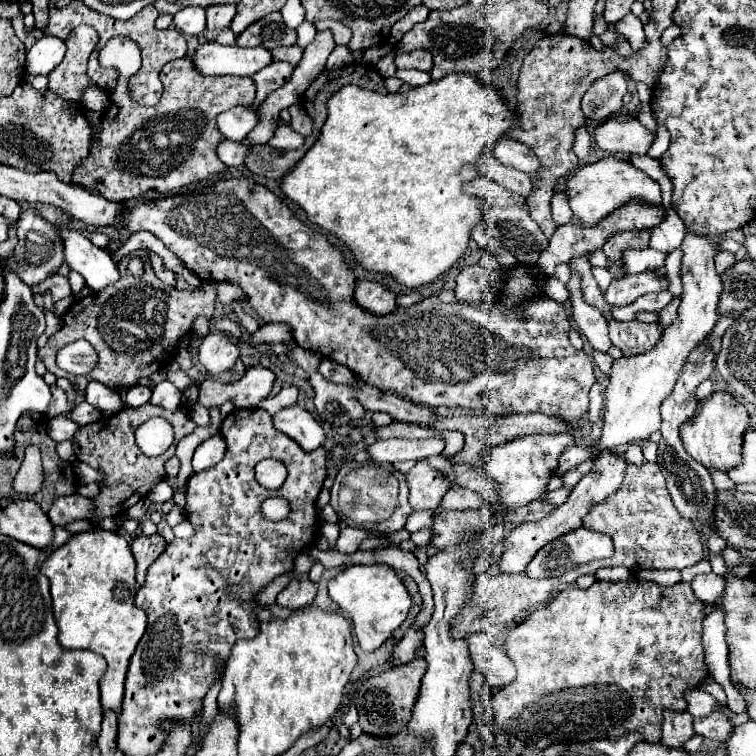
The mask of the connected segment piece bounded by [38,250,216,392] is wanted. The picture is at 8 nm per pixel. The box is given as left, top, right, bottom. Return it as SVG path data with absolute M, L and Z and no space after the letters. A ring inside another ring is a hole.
M136 250L128 256L122 256L118 266L120 266L118 282L106 286L104 290L96 294L76 300L62 316L62 328L48 338L42 350L38 350L38 356L44 360L48 372L70 378L70 382L78 384L82 392L88 380L100 380L104 386L110 386L110 388L116 388L116 386L130 388L138 382L138 378L142 376L150 378L156 370L166 366L176 356L178 340L192 330L194 318L200 314L212 318L212 312L214 312L216 292L212 282L202 282L202 288L194 292L170 288L156 278L150 266L148 250ZM134 256L140 256L146 264L142 278L132 278L126 272L126 266L130 258ZM78 338L88 340L100 356L96 368L84 376L74 376L56 366L56 352Z

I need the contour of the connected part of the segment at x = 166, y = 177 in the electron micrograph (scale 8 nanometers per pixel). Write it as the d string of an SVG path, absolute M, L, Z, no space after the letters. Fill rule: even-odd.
M114 36L100 50L98 60L102 66L118 70L120 78L118 78L116 88L110 94L110 108L104 110L104 114L102 114L102 130L100 130L100 134L96 134L98 142L94 142L90 146L90 154L82 160L82 164L74 168L74 174L72 174L74 184L90 188L90 190L98 190L106 200L122 202L122 200L138 200L150 188L158 190L160 194L172 194L192 182L212 180L212 178L218 178L224 174L226 166L220 164L220 160L216 156L216 144L220 140L224 140L224 136L216 128L216 116L238 104L252 104L252 100L256 96L256 86L250 78L246 78L246 76L204 76L204 74L196 72L196 66L192 64L190 56L184 56L184 60L188 60L188 68L186 68L186 62L182 62L182 60L168 62L160 72L160 78L164 84L160 102L156 106L144 108L144 106L138 106L136 102L132 102L132 98L126 90L128 78L132 74L136 74L140 68L140 48L126 36Z

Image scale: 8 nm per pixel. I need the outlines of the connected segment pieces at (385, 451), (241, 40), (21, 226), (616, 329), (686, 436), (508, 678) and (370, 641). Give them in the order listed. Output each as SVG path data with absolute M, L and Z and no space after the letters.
M390 438L390 440L376 440L372 444L366 446L366 452L370 456L372 462L402 462L402 460L412 460L412 462L420 462L426 460L428 456L434 454L442 454L444 450L444 442L442 438L430 438L430 440L398 440L398 438Z
M272 12L264 18L260 18L258 22L254 22L252 26L248 26L238 38L236 38L238 46L262 46L262 48L278 48L278 46L292 46L296 44L296 30L288 28L282 20L280 12Z
M32 208L22 210L22 220L16 222L16 230L18 230L18 244L8 258L2 258L2 262L6 268L14 268L14 272L22 282L26 282L28 286L36 286L48 276L56 274L56 270L64 264L60 234L56 232L54 224L34 214Z
M610 320L610 340L614 346L618 346L624 356L636 356L652 350L664 332L664 326L660 322L620 322L620 320Z
M714 392L710 398L700 400L700 412L680 428L680 438L686 452L706 468L728 472L742 464L742 444L748 430L748 412L738 400L726 392Z
M484 632L466 634L464 640L468 642L470 660L476 670L480 670L486 682L496 690L504 684L510 684L516 678L514 664L504 654L502 646L494 644L494 638Z
M386 564L348 566L336 578L330 580L328 590L330 598L340 606L340 610L352 618L358 642L366 652L380 648L392 636L392 632L406 620L408 610L412 606L412 598L406 586Z

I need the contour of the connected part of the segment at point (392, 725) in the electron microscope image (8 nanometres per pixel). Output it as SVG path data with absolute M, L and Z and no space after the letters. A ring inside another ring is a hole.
M412 660L404 666L396 666L378 676L372 676L360 684L354 702L356 702L356 710L360 716L360 726L362 726L364 734L384 738L384 736L396 736L406 728L406 724L412 716L412 704L418 696L420 680L422 680L424 672L426 672L426 662Z

